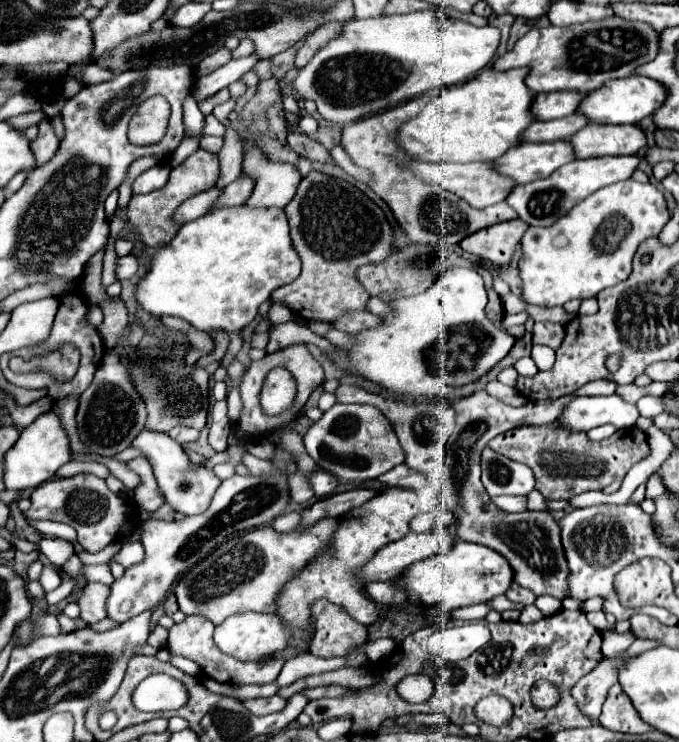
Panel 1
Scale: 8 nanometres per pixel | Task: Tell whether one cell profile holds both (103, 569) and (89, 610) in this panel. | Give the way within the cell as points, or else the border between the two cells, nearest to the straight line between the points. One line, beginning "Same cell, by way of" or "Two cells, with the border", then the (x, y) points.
Two cells, with the border (85, 583), (97, 582), (101, 583), (101, 585), (111, 587)

